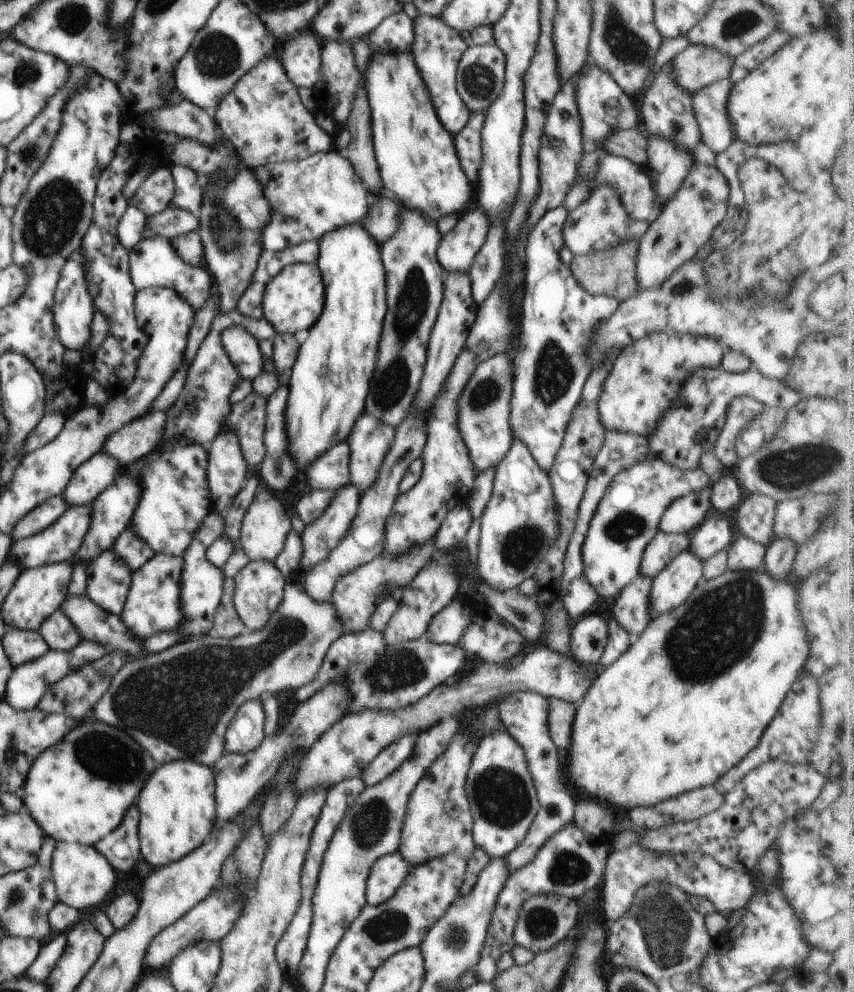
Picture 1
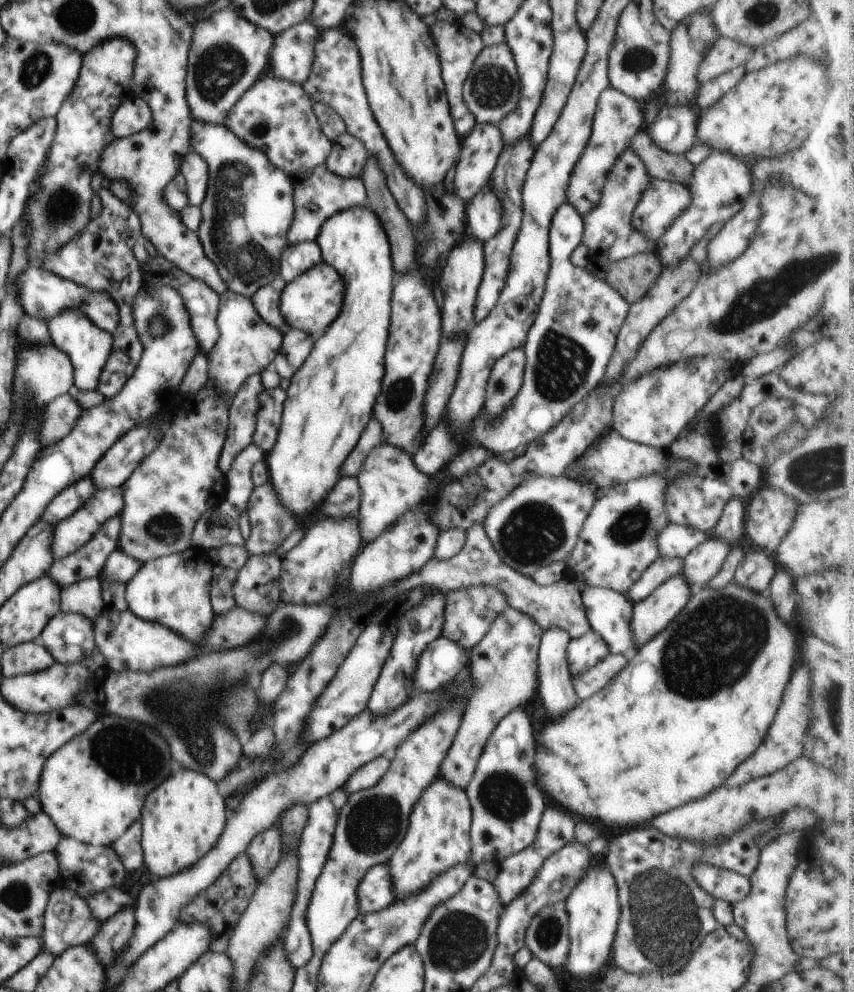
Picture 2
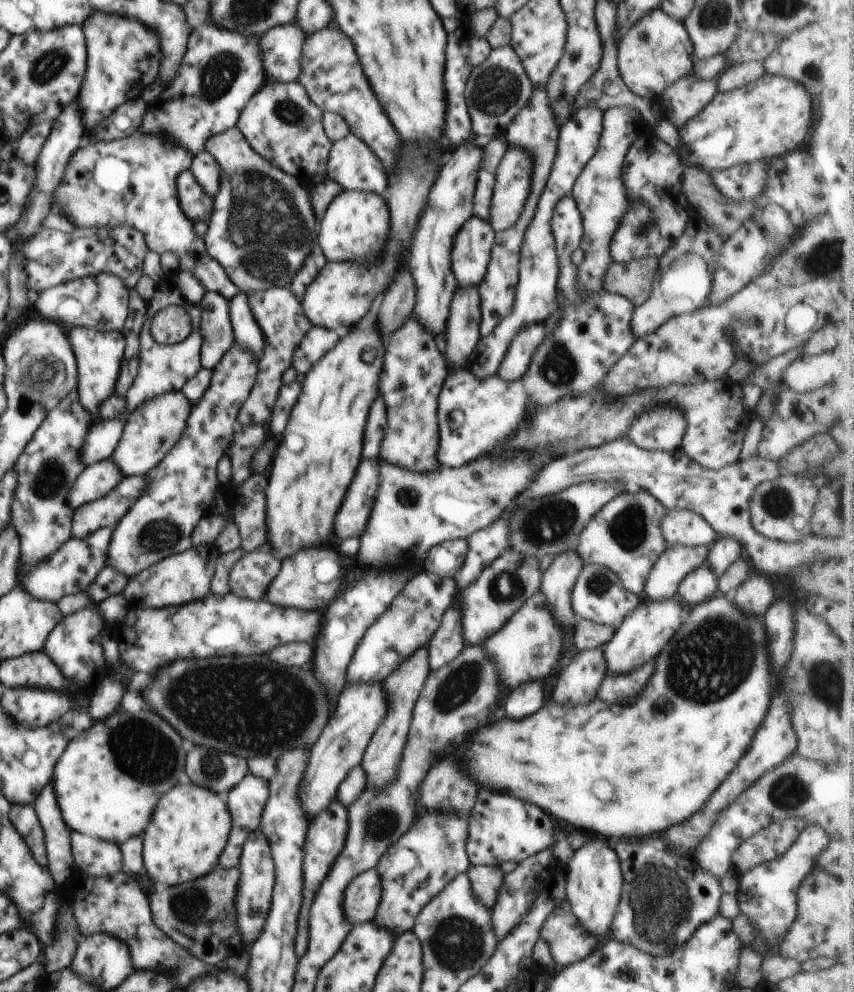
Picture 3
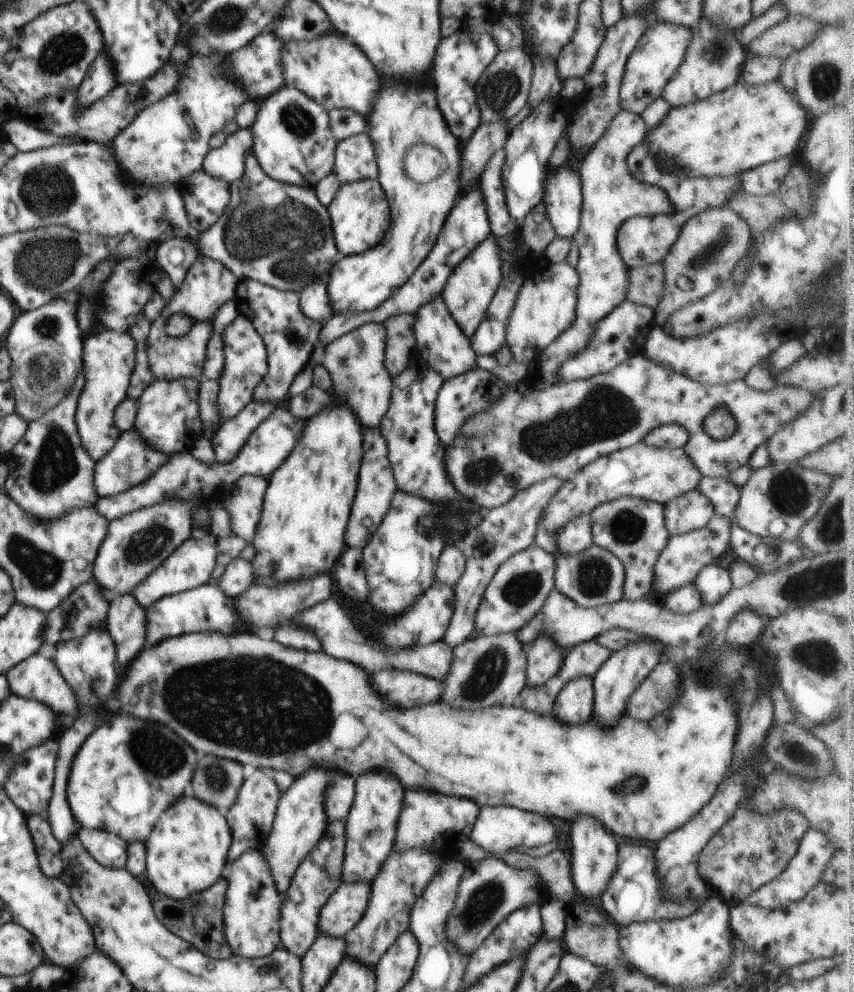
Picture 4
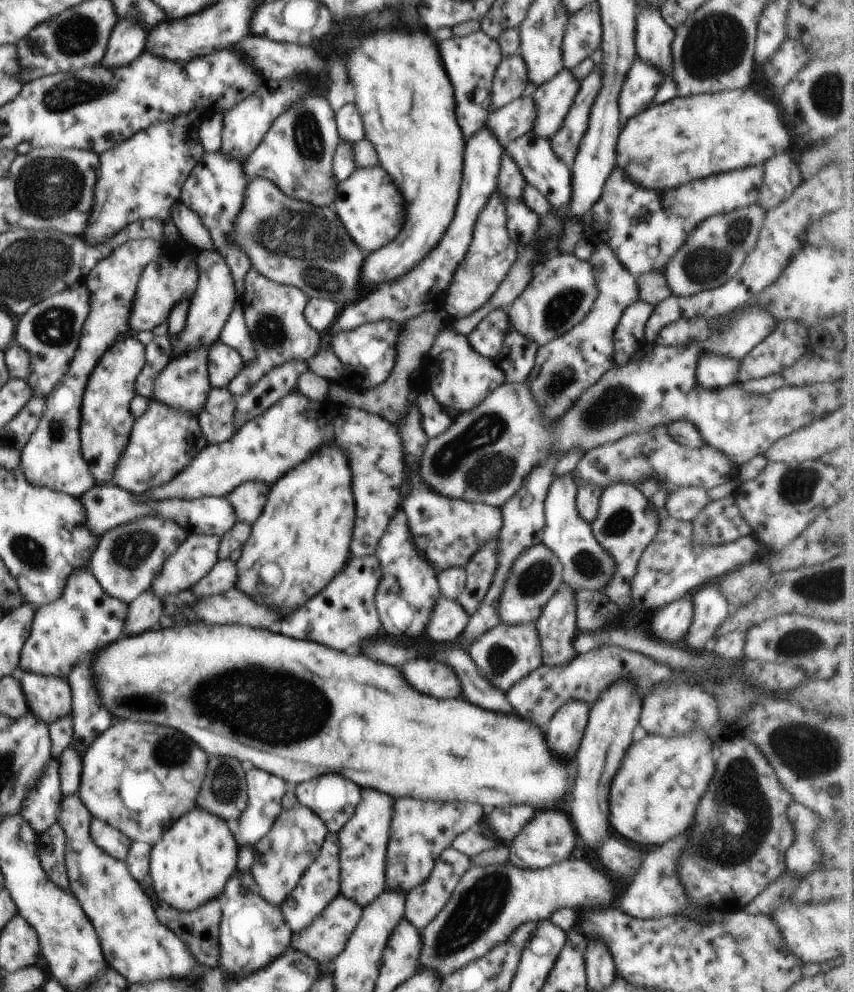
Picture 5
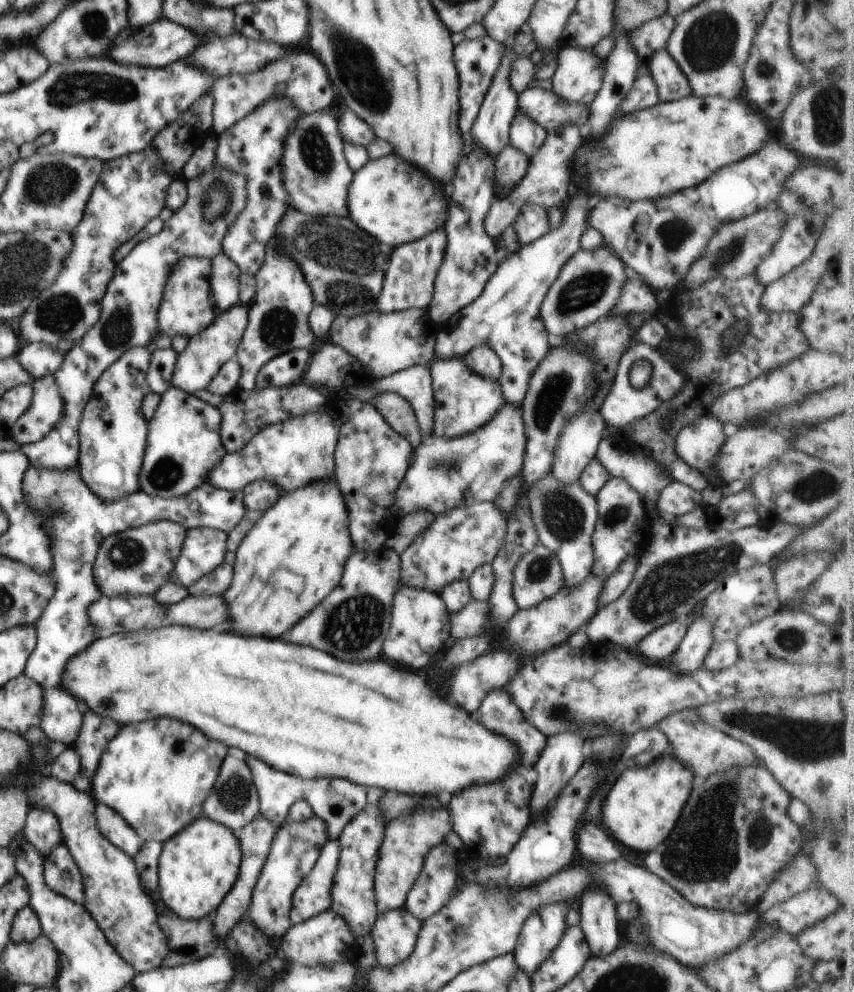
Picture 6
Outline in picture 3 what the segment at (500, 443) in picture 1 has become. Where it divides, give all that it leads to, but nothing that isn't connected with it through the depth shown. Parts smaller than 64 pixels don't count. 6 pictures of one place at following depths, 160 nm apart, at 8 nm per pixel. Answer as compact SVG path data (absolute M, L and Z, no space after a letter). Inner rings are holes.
M538 322L538 324L526 326L524 330L520 330L520 333L515 335L510 348L506 350L508 354L504 356L504 362L498 370L498 376L504 378L504 384L512 384L524 376L524 372L530 366L534 350L542 344L546 334L545 324Z

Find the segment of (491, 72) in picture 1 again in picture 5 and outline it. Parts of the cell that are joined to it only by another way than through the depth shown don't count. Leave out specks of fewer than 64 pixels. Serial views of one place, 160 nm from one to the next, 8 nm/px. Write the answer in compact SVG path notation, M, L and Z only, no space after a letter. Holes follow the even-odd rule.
M504 55L492 83L492 108L498 109L522 96L529 82L527 64L520 55Z

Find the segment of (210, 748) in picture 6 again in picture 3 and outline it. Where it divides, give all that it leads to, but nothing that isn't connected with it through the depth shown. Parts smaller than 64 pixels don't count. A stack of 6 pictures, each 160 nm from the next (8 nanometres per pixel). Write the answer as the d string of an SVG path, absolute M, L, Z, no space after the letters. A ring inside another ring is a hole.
M140 710L138 714L118 712L102 722L96 722L66 746L54 766L51 783L64 824L71 831L106 842L116 842L118 846L128 838L142 834L142 830L146 830L150 824L150 816L160 796L164 796L170 786L188 782L187 773L184 772L184 758L192 746L190 740L184 740L182 734L178 734L168 722L148 710Z

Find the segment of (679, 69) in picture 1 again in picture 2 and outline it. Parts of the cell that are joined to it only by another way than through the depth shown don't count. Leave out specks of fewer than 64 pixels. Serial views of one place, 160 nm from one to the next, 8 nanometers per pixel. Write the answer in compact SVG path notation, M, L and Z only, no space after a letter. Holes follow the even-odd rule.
M724 37L714 40L710 52L700 62L697 72L699 84L708 82L737 66L744 65L752 52L754 52L754 47L746 46L738 40Z

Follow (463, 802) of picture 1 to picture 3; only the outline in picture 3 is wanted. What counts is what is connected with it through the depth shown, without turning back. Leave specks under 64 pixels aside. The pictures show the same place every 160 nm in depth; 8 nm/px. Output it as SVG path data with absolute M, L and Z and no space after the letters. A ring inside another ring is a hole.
M430 814L422 816L411 828L380 858L376 870L382 882L382 900L373 920L398 935L412 931L416 916L422 908L435 898L458 876L467 873L471 863L466 852L468 816L458 814Z

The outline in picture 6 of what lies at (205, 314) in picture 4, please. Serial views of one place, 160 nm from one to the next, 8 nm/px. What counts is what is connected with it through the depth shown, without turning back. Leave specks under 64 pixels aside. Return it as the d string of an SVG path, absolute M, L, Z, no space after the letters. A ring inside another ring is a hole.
M224 254L216 256L212 262L212 302L218 306L218 314L236 304L239 300L238 266Z

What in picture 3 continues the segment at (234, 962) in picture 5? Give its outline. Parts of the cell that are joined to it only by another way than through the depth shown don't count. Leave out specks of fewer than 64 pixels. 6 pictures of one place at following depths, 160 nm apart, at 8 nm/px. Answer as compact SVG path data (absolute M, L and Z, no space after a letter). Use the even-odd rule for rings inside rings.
M261 829L258 832L250 832L248 838L246 838L243 845L242 858L239 862L240 880L238 886L236 886L236 913L238 914L238 928L240 928L240 936L242 936L243 945L248 944L250 948L252 942L262 934L262 928L268 918L268 912L270 912L270 906L272 903L273 889L275 884L275 865L272 857L272 850L268 843L268 838L264 836L264 832Z

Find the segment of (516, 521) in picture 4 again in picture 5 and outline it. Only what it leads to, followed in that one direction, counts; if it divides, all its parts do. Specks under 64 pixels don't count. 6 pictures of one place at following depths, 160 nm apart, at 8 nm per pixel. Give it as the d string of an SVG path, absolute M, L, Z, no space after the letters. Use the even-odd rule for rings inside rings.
M499 540L489 541L468 561L465 566L466 586L457 601L472 616L490 588L497 569L497 544Z

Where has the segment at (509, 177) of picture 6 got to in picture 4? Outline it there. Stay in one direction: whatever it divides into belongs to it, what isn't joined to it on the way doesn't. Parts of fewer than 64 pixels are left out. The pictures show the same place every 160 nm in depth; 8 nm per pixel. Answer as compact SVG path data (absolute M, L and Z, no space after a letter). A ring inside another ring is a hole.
M490 232L486 240L482 240L472 254L466 256L464 262L460 262L452 276L446 282L446 288L442 292L442 300L448 308L448 312L452 314L452 318L458 322L458 326L462 328L462 332L466 336L472 336L474 330L478 328L478 324L486 314L489 304L494 298L494 294L499 289L502 280L501 264L501 246L499 238Z

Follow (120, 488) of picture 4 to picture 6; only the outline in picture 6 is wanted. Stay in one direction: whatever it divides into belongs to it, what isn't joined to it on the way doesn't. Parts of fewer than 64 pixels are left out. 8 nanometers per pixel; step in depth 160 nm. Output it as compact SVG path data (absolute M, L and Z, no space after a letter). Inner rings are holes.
M170 386L170 390L164 392L154 418L148 421L147 447L139 474L140 490L150 496L160 496L162 486L164 498L178 498L208 483L211 470L222 462L227 453L220 442L221 420L218 407L181 388Z

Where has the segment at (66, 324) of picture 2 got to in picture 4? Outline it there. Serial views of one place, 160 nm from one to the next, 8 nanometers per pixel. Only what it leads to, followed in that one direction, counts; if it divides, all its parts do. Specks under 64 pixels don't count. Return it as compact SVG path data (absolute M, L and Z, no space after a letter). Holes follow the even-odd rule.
M98 328L84 335L82 358L85 383L77 402L75 421L84 450L96 463L112 450L122 434L115 425L115 410L128 398L127 390L136 364L136 351L136 341L128 331L112 332L110 329Z

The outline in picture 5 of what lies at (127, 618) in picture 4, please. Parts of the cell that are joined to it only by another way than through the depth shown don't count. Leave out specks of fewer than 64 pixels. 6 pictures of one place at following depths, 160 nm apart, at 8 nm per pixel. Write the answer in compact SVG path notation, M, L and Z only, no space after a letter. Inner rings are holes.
M152 588L137 596L128 605L128 634L140 634L144 630L156 630L160 628L160 616L162 616L162 602Z

